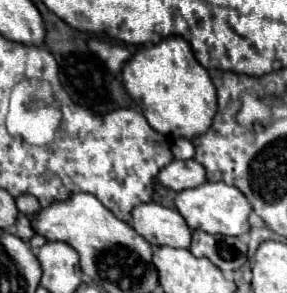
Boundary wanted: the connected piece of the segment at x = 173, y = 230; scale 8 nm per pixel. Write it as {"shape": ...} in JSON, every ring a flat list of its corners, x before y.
{"shape":[[158,202,138,204,132,210,130,224,152,246,188,248,192,240,192,230,182,222,182,216]]}

